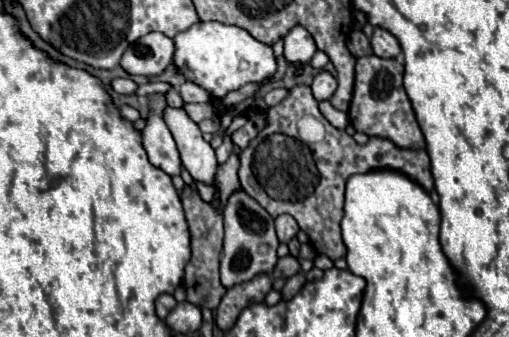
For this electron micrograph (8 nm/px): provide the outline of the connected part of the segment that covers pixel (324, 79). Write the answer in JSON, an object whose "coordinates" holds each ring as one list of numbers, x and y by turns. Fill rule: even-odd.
{"coordinates":[[324,70,318,72,314,82,312,82,312,92,314,92,314,98,318,102,330,100,334,96,334,92,336,92,336,78,332,74,324,72]]}

